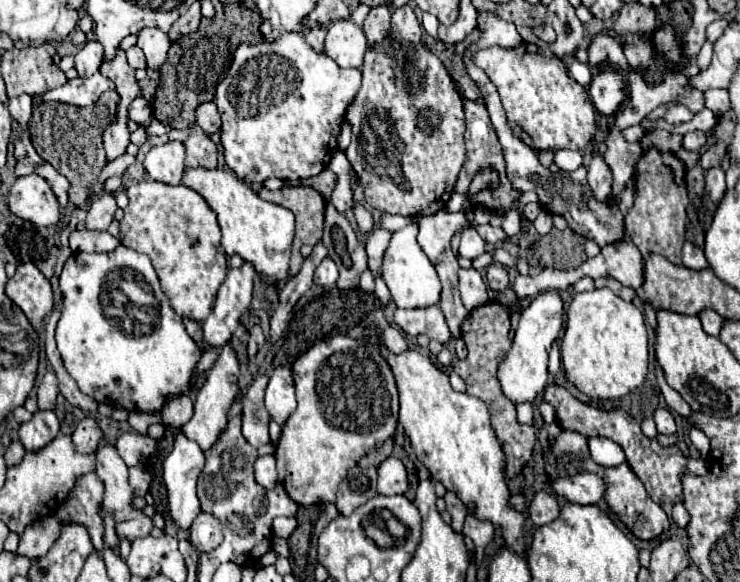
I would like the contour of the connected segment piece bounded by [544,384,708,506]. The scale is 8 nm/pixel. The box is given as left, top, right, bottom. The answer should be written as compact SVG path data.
M550 384L546 386L544 390L544 400L554 406L556 410L556 422L562 430L572 430L572 432L578 432L578 434L586 434L586 436L604 436L604 438L610 438L614 440L616 444L622 446L624 454L626 454L626 462L630 464L630 468L634 470L634 474L644 482L650 498L660 504L660 506L666 506L666 504L678 504L684 500L682 496L682 480L680 480L680 474L682 472L690 472L690 474L696 474L696 476L704 476L708 472L708 462L698 458L686 458L678 446L660 446L658 440L654 438L646 438L640 430L640 424L624 410L598 410L590 404L584 404L580 402L578 398L574 398L566 388L562 386L556 386L556 384Z

